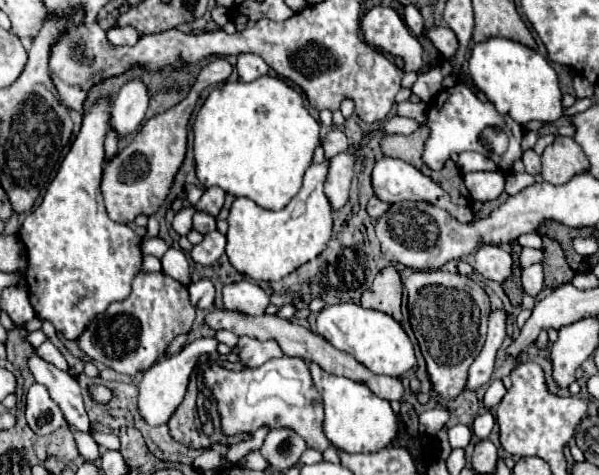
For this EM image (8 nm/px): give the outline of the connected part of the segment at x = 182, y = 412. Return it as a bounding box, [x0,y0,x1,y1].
[168,373,210,449]

